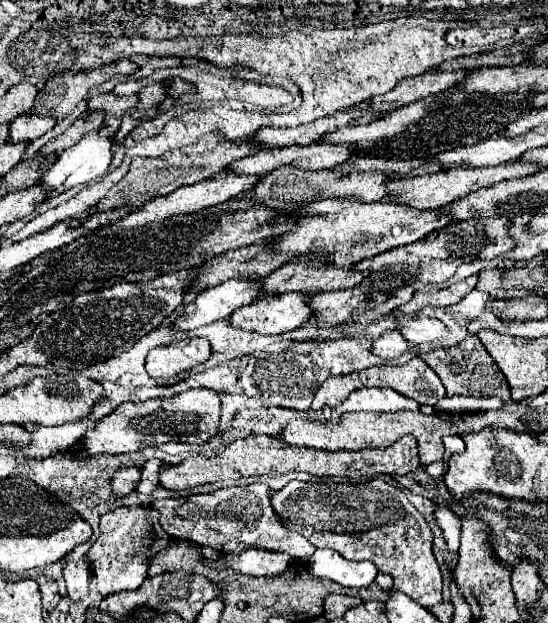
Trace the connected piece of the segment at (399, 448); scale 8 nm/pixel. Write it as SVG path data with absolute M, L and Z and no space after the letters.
M249 435L245 439L239 439L225 447L223 453L205 459L195 457L187 459L179 465L167 465L161 469L159 483L165 489L181 491L181 489L193 489L203 483L217 483L217 481L237 481L239 477L251 477L251 475L285 475L291 471L305 471L309 475L317 477L373 477L373 475L405 475L407 471L415 471L419 467L417 457L417 441L411 435L405 435L399 439L399 443L393 443L387 449L365 449L365 451L319 451L319 449L305 449L305 447L293 447L289 443L283 443L277 437L269 435Z

